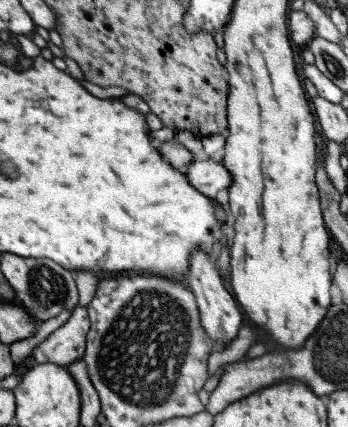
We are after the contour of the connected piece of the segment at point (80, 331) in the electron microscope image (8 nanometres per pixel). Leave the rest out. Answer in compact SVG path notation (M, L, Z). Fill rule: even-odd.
M75 307L69 313L69 319L55 329L47 339L43 339L33 349L33 361L35 363L57 363L63 367L69 367L71 363L83 359L85 353L85 339L89 333L89 315L85 307Z

